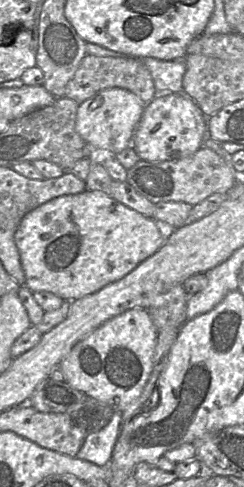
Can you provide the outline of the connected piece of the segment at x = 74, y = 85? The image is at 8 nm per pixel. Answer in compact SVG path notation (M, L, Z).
M85 54L65 87L64 97L70 98L79 104L98 91L113 87L134 93L144 103L151 101L156 92L152 76L140 59Z

